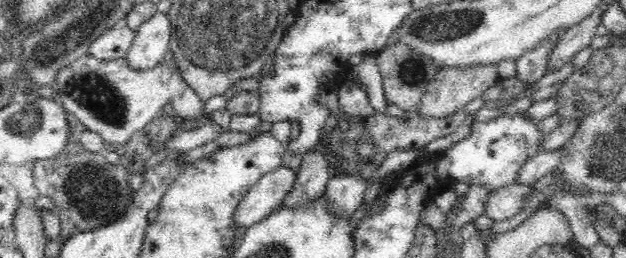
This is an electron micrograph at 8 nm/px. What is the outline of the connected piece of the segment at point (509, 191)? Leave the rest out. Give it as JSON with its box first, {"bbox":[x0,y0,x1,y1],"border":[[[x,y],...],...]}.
{"bbox":[483,184,531,220],"border":[[[511,184],[501,188],[491,193],[483,214],[493,220],[507,220],[526,207],[530,194],[531,186],[528,184]]]}

